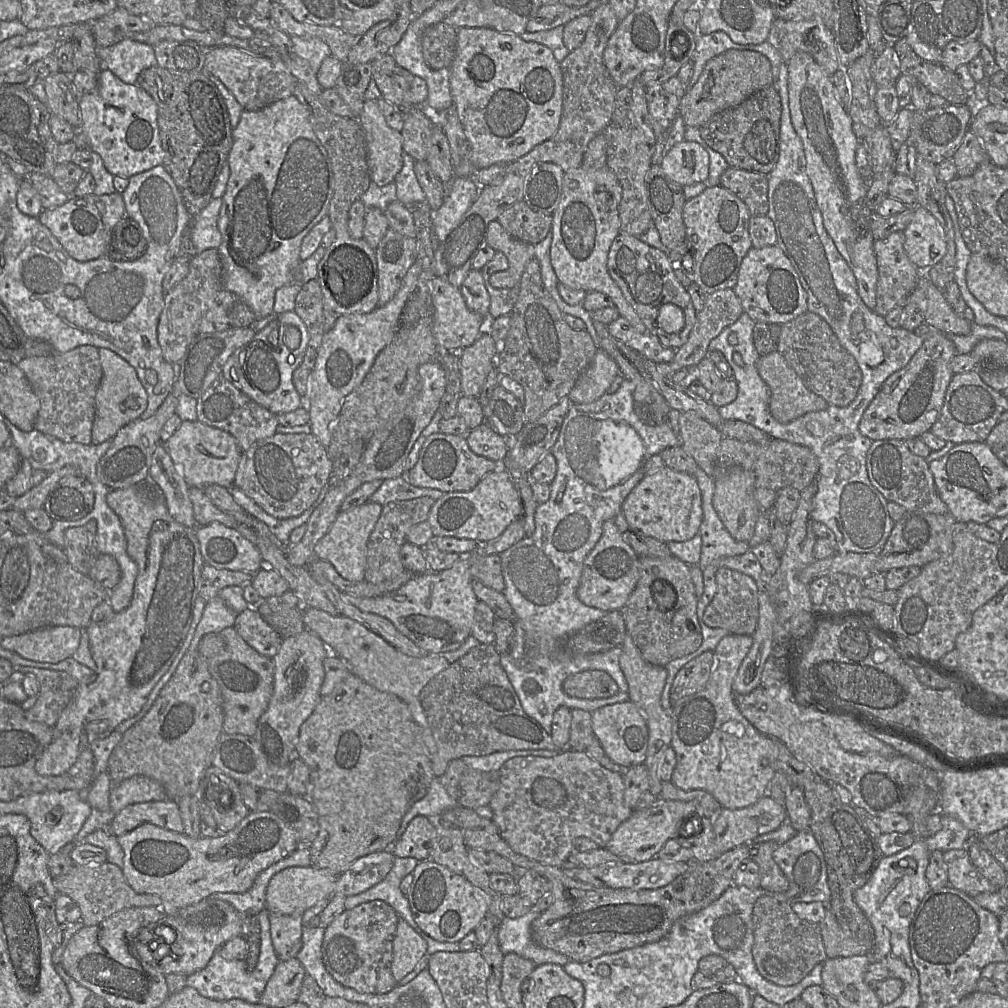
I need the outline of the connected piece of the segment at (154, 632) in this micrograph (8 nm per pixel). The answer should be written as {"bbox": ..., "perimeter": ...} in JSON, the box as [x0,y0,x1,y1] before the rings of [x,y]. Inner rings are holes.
{"bbox":[35,486,206,775],"perimeter":[[[138,486],[111,489],[107,494],[107,504],[122,522],[128,554],[138,567],[134,594],[125,610],[117,612],[105,623],[91,622],[86,628],[96,669],[91,677],[78,683],[73,698],[53,726],[53,740],[35,764],[35,770],[40,775],[65,773],[92,742],[106,738],[118,725],[141,711],[151,691],[177,655],[188,651],[206,604],[200,595],[202,570],[206,564],[196,536],[197,527],[187,527],[177,522],[164,502],[152,502],[141,497]]]}

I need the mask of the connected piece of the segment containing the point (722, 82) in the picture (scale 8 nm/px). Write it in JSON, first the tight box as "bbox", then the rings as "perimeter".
{"bbox":[679,50,773,128],"perimeter":[[[727,50],[711,58],[699,79],[680,98],[679,115],[688,127],[699,128],[715,114],[740,105],[754,92],[773,84],[769,59],[751,50]]]}

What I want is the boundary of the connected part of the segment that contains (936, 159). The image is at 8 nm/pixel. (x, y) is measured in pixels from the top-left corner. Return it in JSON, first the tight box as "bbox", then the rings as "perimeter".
{"bbox":[905,104,975,164],"perimeter":[[[953,104],[931,107],[927,110],[916,110],[912,115],[910,135],[905,143],[913,145],[918,156],[934,164],[951,159],[969,130],[974,110],[975,106],[973,105]]]}

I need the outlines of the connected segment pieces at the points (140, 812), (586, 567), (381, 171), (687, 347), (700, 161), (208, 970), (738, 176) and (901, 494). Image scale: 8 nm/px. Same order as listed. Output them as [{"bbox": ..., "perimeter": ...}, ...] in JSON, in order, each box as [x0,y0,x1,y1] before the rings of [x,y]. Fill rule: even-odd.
[{"bbox":[107,799,184,837],"perimeter":[[[171,799],[130,804],[114,816],[107,830],[118,837],[144,823],[177,833],[184,831],[177,801]]]},{"bbox":[577,518,638,612],"perimeter":[[[615,518],[603,523],[603,533],[595,547],[586,556],[577,588],[577,597],[585,605],[609,612],[620,610],[633,592],[638,579],[638,555],[624,541]]]},{"bbox":[357,100,403,186],"perimeter":[[[365,100],[357,121],[365,134],[371,181],[377,186],[393,182],[403,165],[401,133],[388,126],[377,100]]]},{"bbox":[663,289,742,379],"perimeter":[[[723,289],[706,295],[703,309],[697,313],[695,324],[687,342],[676,349],[670,363],[672,373],[663,375],[670,379],[682,368],[697,366],[707,358],[710,342],[742,315],[741,302],[733,289]]]},{"bbox":[660,140,709,187],"perimeter":[[[686,140],[675,144],[660,162],[664,173],[683,187],[706,182],[709,164],[707,151],[697,142]]]},{"bbox":[186,910,279,1003],"perimeter":[[[264,910],[258,913],[256,918],[260,927],[260,953],[253,969],[248,969],[245,959],[227,960],[218,950],[205,968],[186,977],[186,985],[196,989],[200,995],[217,1001],[241,999],[248,1003],[260,1003],[262,993],[279,958],[271,940],[269,912]]]},{"bbox":[720,167,767,216],"perimeter":[[[728,167],[720,177],[720,185],[739,197],[747,205],[751,216],[767,215],[767,174]]]},{"bbox":[866,441,948,514],"perimeter":[[[874,441],[867,452],[866,467],[870,482],[887,501],[901,505],[907,512],[948,514],[948,507],[939,497],[928,463],[923,457],[913,454],[904,441]]]}]

